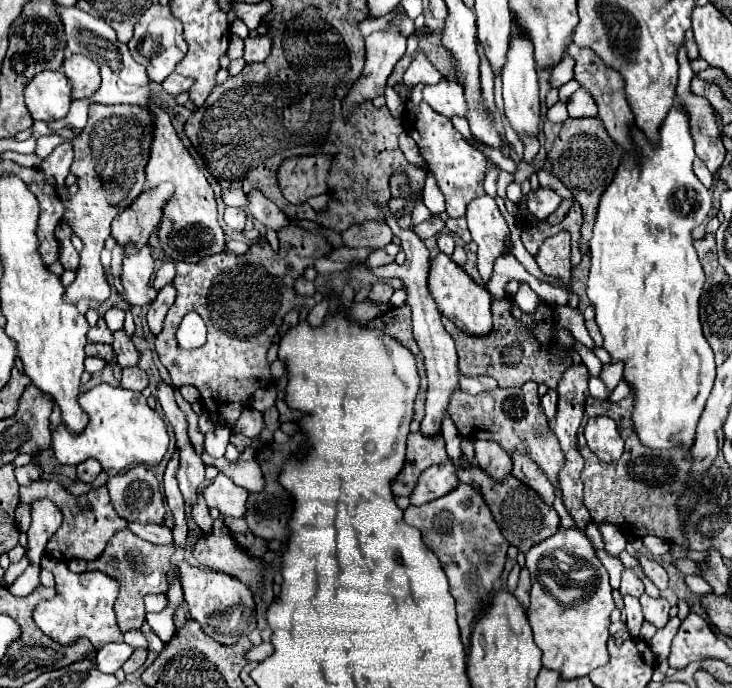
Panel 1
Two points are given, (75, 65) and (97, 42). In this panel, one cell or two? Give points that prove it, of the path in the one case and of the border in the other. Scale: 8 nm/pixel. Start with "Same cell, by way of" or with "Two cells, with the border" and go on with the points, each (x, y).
Two cells, with the border (73, 55), (87, 56), (99, 67), (101, 86), (90, 98)

